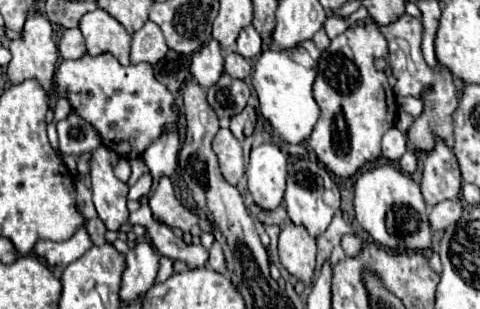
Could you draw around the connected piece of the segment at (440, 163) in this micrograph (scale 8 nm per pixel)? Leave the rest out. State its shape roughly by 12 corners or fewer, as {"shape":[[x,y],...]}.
{"shape":[[442,142],[426,154],[422,196],[428,206],[458,198],[462,176]]}

